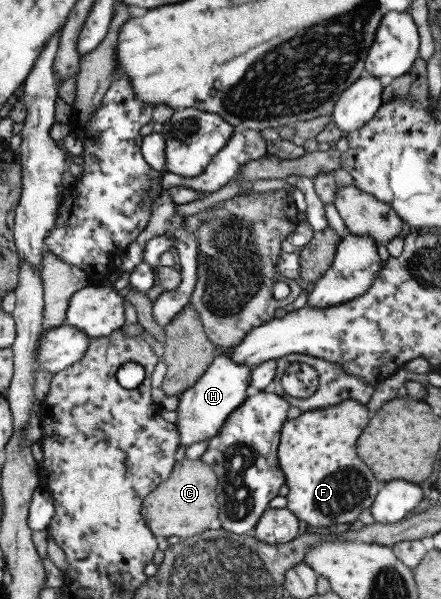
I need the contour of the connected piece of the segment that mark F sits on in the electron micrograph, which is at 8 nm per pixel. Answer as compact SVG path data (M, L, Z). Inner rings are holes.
M345 399L329 407L303 411L297 418L286 421L280 431L279 468L283 470L289 487L286 509L293 512L299 521L305 521L314 527L353 523L365 509L370 509L377 492L384 484L375 479L375 474L363 463L357 452L358 439L367 427L370 415L366 405L359 403L357 399Z

